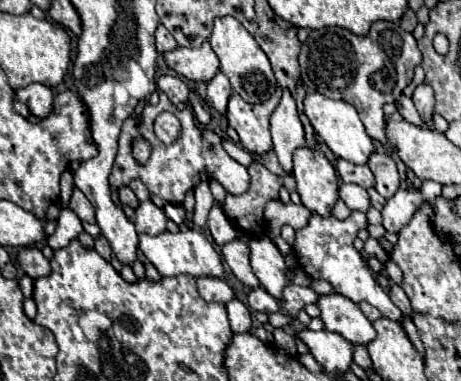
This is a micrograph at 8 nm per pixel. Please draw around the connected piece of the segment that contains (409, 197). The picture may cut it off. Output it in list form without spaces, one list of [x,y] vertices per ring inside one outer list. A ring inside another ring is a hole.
[[[431,180],[423,182],[419,190],[397,190],[393,198],[387,200],[383,206],[383,228],[387,232],[397,234],[401,228],[405,228],[415,214],[415,210],[421,206],[421,202],[435,202],[435,198],[441,194],[441,184],[435,184]]]

